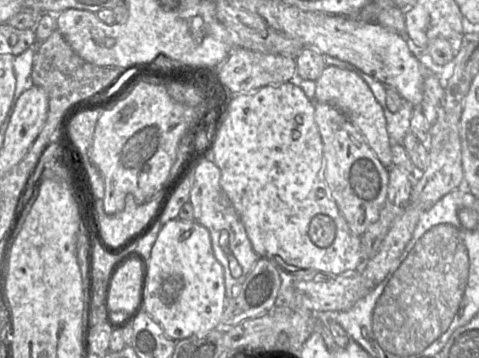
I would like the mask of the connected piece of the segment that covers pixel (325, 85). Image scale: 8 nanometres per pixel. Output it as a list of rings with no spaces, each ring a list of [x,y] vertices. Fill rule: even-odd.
[[[325,66],[320,77],[316,80],[313,102],[328,103],[340,109],[364,135],[379,161],[385,167],[393,165],[391,140],[387,132],[383,109],[367,83],[357,73],[336,66]]]

